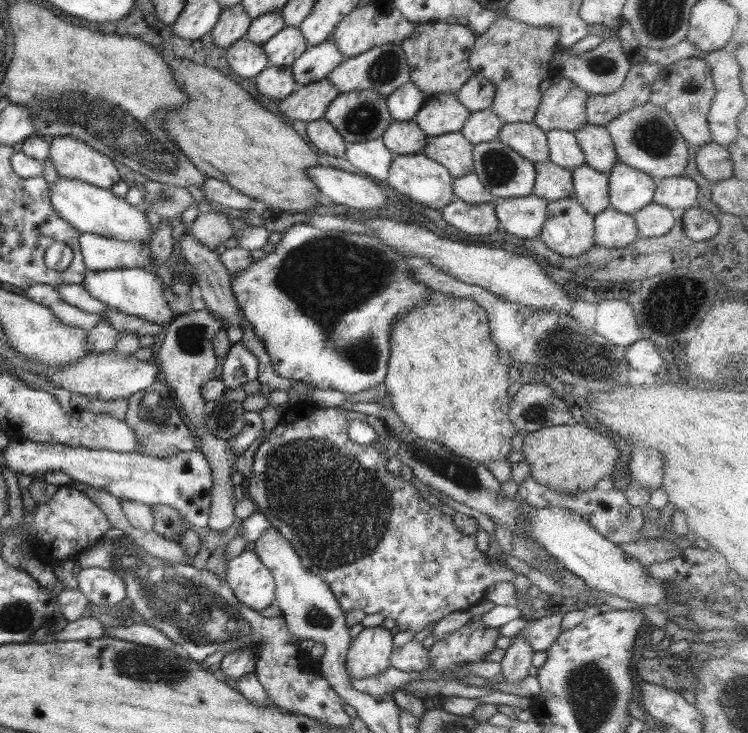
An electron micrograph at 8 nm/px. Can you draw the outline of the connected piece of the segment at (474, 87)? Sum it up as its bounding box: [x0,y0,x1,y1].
[456,72,494,112]

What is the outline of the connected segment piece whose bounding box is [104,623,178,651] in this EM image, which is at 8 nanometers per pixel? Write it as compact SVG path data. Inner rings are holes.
M132 623L128 627L123 625L104 627L104 636L117 640L134 642L138 645L150 646L154 649L169 649L178 651L177 647L160 630L147 623Z

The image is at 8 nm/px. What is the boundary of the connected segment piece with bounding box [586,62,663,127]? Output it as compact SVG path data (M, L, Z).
M630 63L619 90L613 94L591 94L586 100L586 121L589 125L605 126L618 114L641 106L649 98L651 84L663 68L655 63Z

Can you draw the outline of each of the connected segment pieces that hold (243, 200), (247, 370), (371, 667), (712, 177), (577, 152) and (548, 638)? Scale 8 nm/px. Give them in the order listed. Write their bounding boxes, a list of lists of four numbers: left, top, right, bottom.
[[199,177,256,212],[218,343,257,390],[345,625,392,679],[696,141,732,183],[547,130,584,170],[518,613,561,652]]

